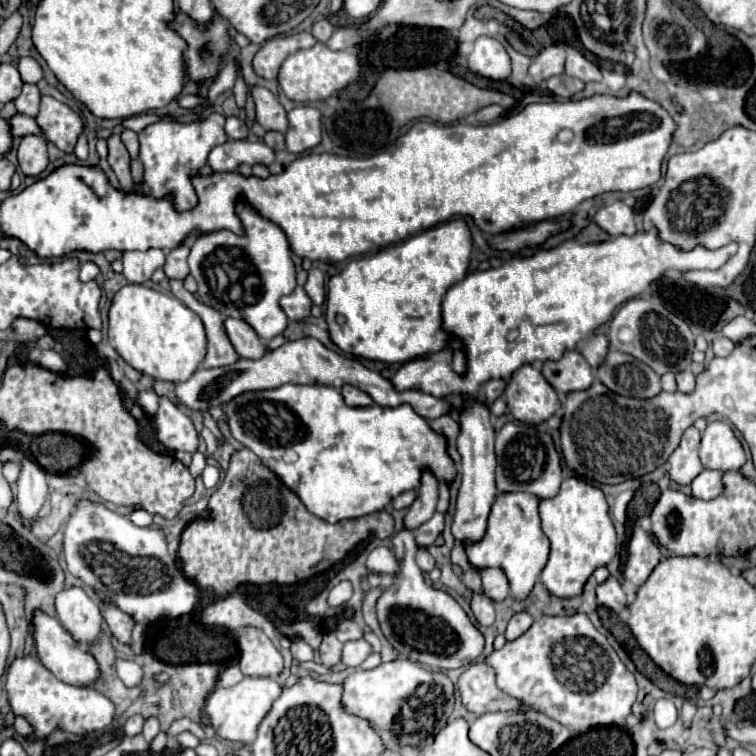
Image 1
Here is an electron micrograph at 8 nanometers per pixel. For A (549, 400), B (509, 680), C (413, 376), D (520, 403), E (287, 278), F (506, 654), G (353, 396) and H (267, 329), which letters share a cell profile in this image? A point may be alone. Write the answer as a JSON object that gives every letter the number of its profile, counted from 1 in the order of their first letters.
{"A":1,"B":2,"C":3,"D":1,"E":4,"F":2,"G":5,"H":4}

